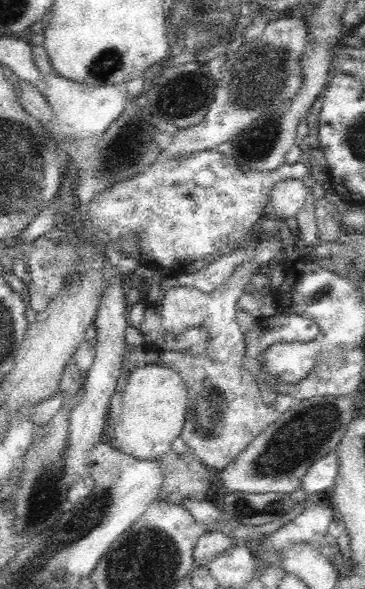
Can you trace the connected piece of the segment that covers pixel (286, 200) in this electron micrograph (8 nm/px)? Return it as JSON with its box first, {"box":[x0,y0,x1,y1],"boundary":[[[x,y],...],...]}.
{"box":[268,179,309,220],"boundary":[[[286,179],[276,183],[268,195],[268,203],[274,207],[273,217],[280,220],[295,217],[309,192],[300,179]]]}

